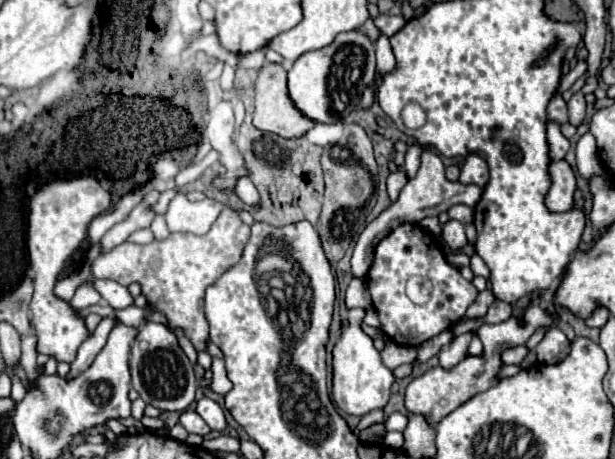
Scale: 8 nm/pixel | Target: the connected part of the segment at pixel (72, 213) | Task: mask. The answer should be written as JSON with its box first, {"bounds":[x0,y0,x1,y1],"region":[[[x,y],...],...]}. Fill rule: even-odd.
{"bounds":[28,178,112,362],"region":[[[56,178],[54,182],[42,182],[28,198],[28,252],[30,266],[34,270],[34,296],[30,302],[32,324],[38,336],[38,352],[54,356],[58,362],[74,362],[78,346],[88,338],[84,318],[78,316],[68,302],[58,298],[52,288],[64,268],[68,256],[72,256],[82,240],[92,218],[108,210],[112,204],[110,192],[106,192],[96,178]]]}

